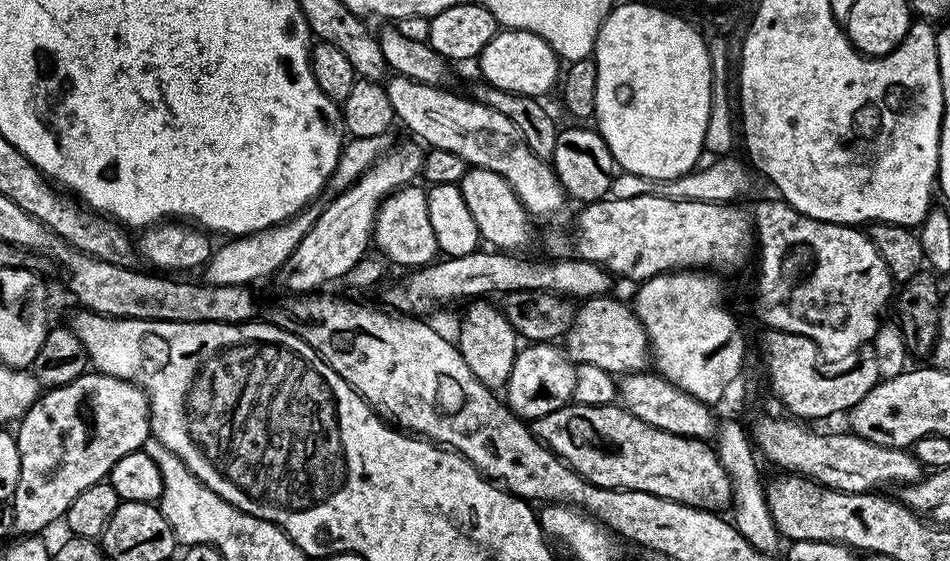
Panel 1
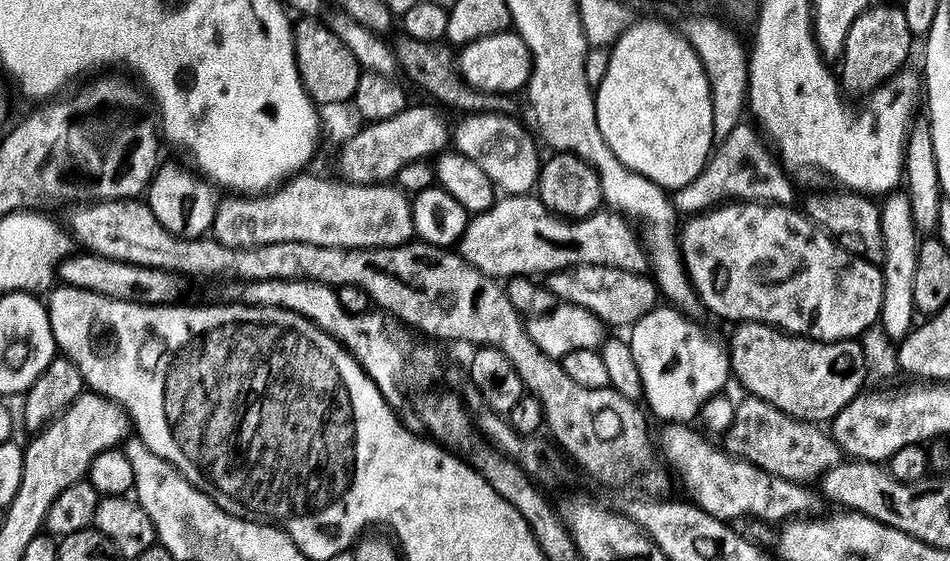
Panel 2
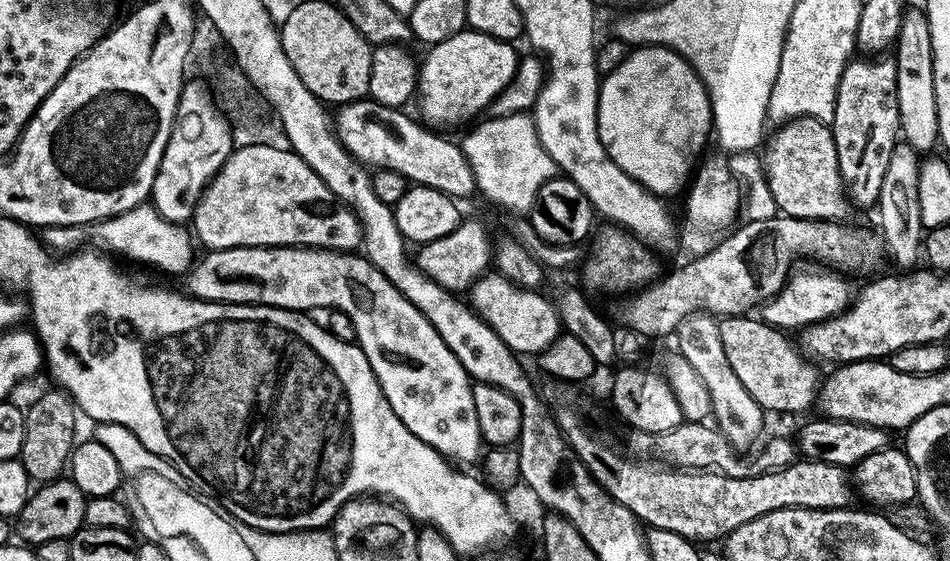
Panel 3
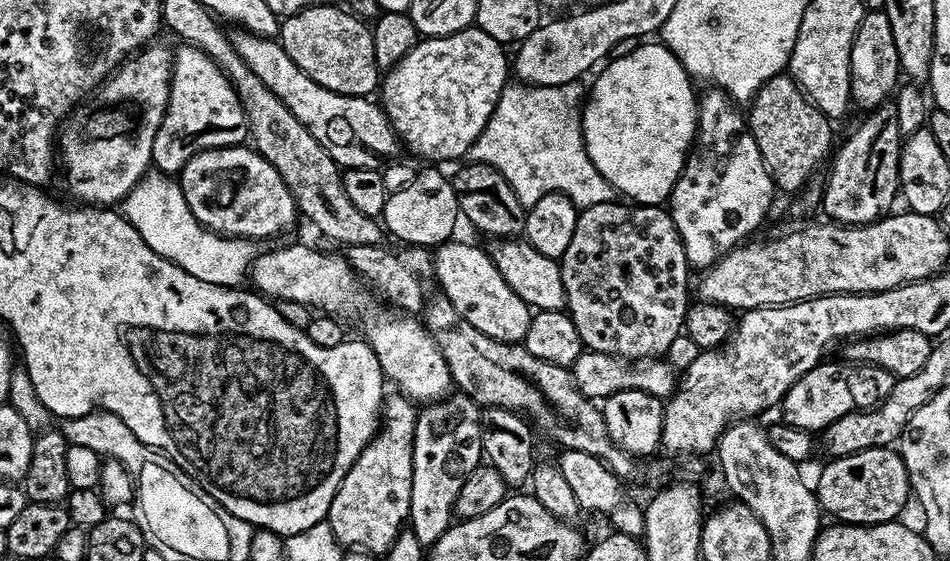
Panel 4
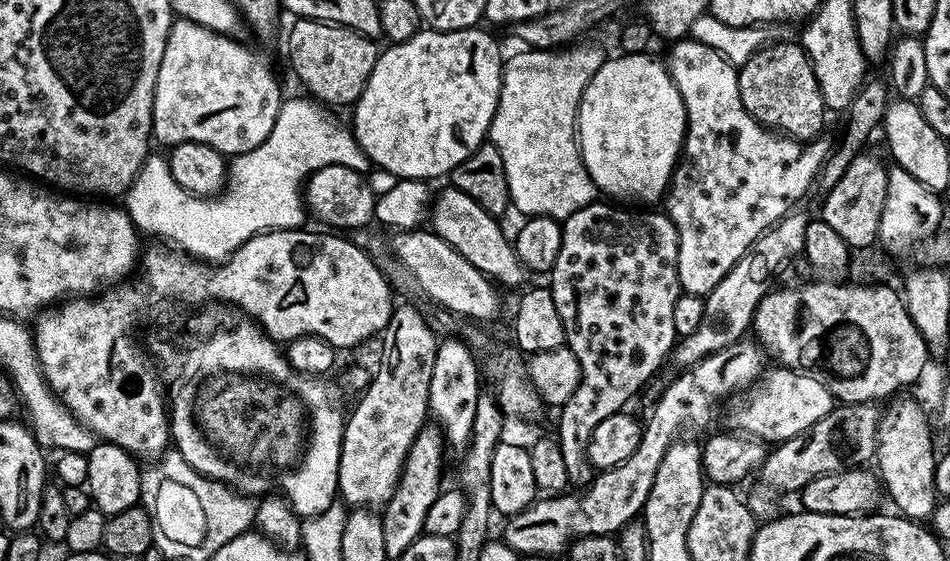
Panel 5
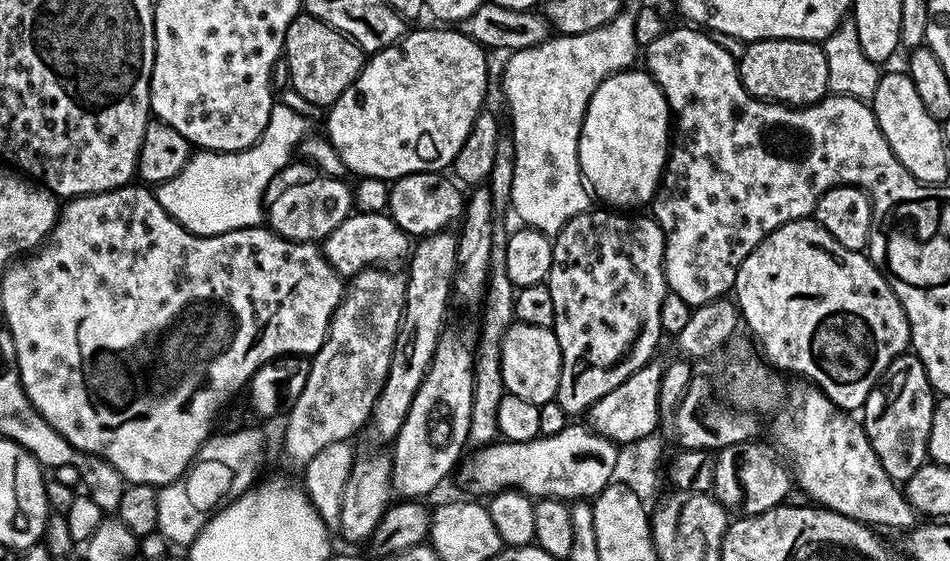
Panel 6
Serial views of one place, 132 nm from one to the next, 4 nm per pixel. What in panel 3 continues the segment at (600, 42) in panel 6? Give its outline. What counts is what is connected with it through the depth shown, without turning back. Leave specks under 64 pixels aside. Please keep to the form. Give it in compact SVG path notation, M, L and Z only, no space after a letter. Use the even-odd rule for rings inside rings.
M528 112L487 119L481 119L477 128L469 127L462 139L466 162L474 170L476 192L508 212L531 213L538 190L558 175L554 158L546 154L536 133L536 122Z

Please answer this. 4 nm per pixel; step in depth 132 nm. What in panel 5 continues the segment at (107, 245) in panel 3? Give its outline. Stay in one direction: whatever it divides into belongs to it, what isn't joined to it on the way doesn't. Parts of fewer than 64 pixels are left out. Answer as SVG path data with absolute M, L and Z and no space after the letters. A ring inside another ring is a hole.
M308 98L303 99L285 99L278 110L274 130L270 130L266 142L262 142L254 150L231 157L226 168L223 189L217 195L195 196L193 192L186 191L182 186L178 186L178 182L174 182L174 174L170 174L170 166L163 155L149 155L140 168L136 180L122 197L122 204L128 217L141 233L149 232L152 236L161 236L164 239L161 241L171 242L179 251L205 262L227 260L238 250L238 246L242 246L250 237L260 232L301 227L305 223L304 216L306 217L302 185L313 172L331 164L341 164L365 174L371 173L374 168L371 158L365 154L362 146L358 146L356 137L345 125L343 128L342 125L335 124L324 113L327 111L319 103Z

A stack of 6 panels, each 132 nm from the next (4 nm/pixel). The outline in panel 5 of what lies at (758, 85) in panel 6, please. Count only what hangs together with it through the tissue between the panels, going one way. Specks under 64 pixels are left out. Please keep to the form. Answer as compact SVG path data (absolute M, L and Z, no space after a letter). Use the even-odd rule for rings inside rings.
M793 42L793 44L765 43L764 47L758 49L746 63L739 65L738 94L742 98L742 106L746 106L749 114L766 128L771 128L777 133L801 142L815 140L823 133L820 131L824 128L826 109L822 90L818 86L818 78L814 78L814 66L806 54L804 45L799 42Z

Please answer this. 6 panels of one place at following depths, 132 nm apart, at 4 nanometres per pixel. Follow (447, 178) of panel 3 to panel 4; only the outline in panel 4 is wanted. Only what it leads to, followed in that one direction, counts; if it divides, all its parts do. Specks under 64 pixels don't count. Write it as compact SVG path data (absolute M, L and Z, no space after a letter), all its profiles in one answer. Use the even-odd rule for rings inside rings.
M236 30L231 33L234 50L266 82L266 86L277 98L314 134L316 141L324 147L326 154L334 158L341 169L374 168L379 169L383 160L388 160L402 145L396 139L396 132L388 121L383 107L375 99L367 96L347 96L334 94L334 90L326 90L326 86L318 86L314 78L302 74L298 66L294 66L294 58L286 54L279 39L271 36L256 36L252 32Z

